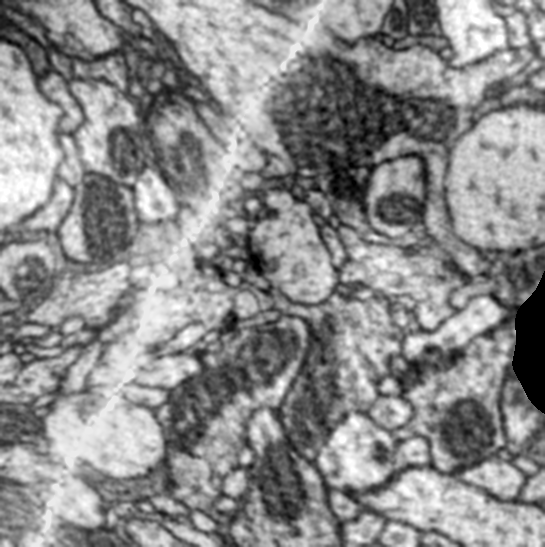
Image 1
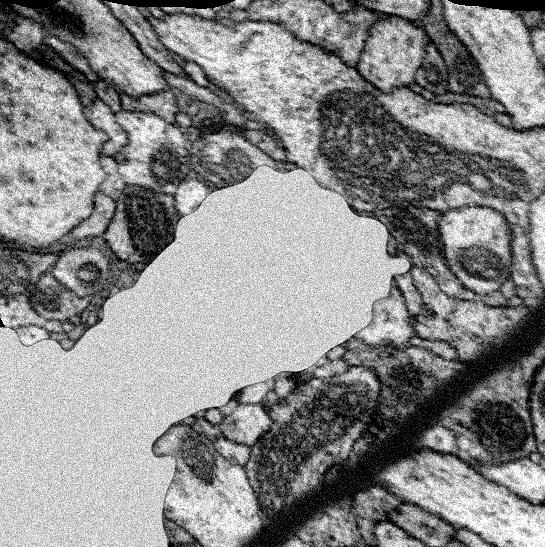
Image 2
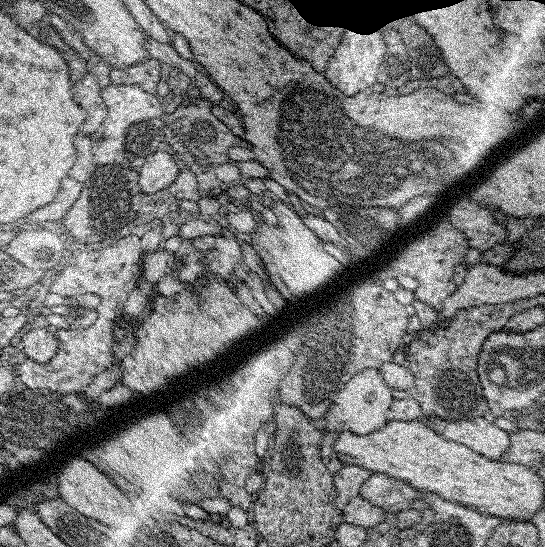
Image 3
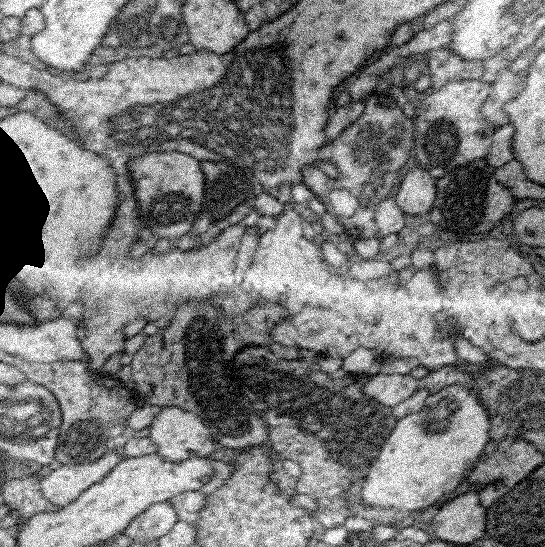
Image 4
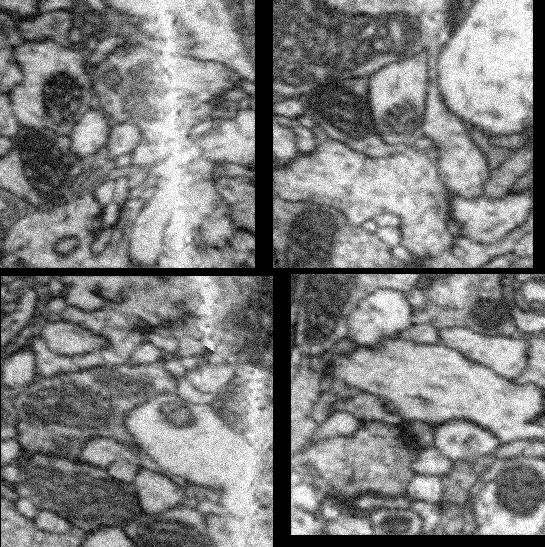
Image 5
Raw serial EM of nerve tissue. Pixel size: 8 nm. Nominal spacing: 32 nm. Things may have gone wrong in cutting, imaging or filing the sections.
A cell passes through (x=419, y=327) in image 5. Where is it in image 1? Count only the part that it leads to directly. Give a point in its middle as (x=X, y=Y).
(x=416, y=452)

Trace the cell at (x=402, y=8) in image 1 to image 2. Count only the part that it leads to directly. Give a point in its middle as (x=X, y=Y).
(x=435, y=80)

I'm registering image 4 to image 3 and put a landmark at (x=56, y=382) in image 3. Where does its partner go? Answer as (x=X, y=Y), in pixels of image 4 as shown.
(x=523, y=360)

